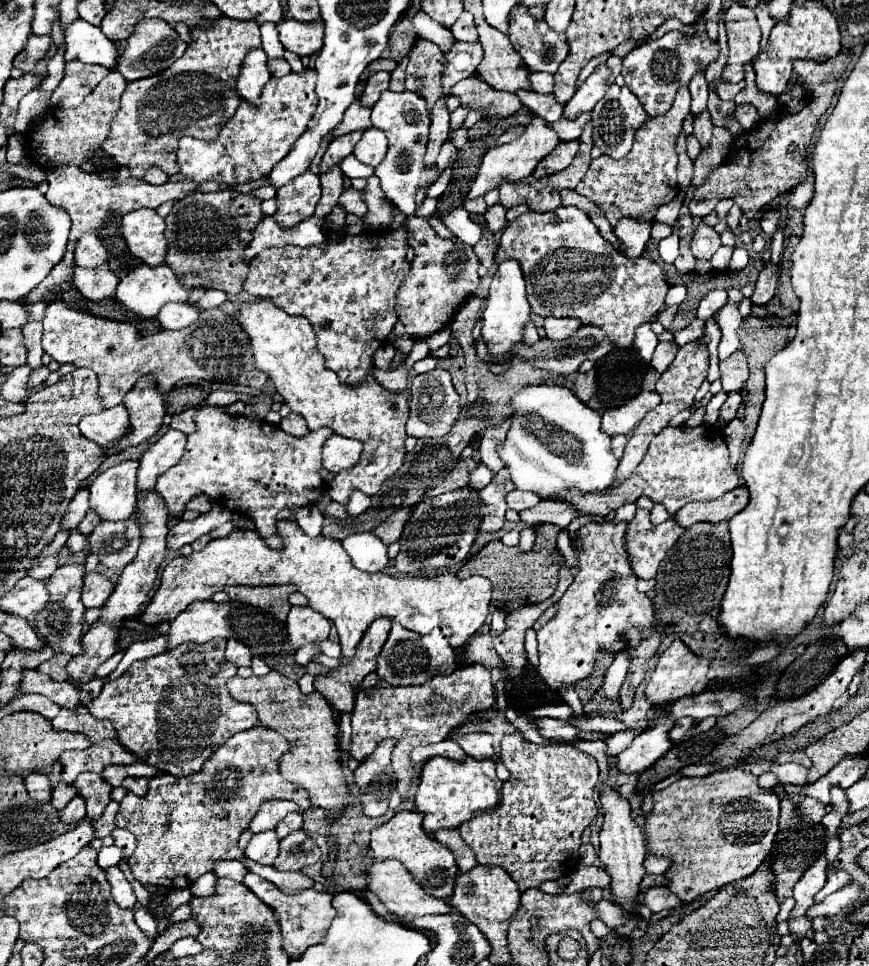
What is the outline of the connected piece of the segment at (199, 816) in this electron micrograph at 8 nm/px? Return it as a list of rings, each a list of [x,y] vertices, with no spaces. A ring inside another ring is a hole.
[[[262,725],[232,735],[212,761],[204,763],[204,769],[188,777],[158,775],[150,779],[148,793],[138,797],[126,793],[120,803],[116,825],[136,835],[138,847],[128,857],[134,879],[142,885],[160,885],[168,889],[190,887],[202,873],[212,871],[212,863],[218,859],[238,859],[250,865],[250,871],[266,881],[272,881],[284,893],[308,889],[314,881],[302,873],[280,873],[272,867],[260,865],[244,855],[238,847],[238,837],[248,829],[250,819],[256,815],[258,805],[264,799],[288,799],[302,811],[310,809],[306,791],[278,773],[278,759],[290,745],[286,739]],[[216,775],[224,775],[224,795]]]

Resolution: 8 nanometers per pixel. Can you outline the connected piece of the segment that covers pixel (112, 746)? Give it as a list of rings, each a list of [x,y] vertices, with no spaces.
[[[106,739],[100,743],[92,743],[88,749],[82,751],[66,751],[60,755],[62,765],[62,783],[72,783],[82,771],[94,771],[100,773],[106,765],[114,763],[136,763],[138,757],[124,749],[116,739]]]

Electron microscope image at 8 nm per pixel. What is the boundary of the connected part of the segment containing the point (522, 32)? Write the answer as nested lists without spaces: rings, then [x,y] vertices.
[[[516,5],[512,9],[510,41],[530,71],[556,73],[558,65],[568,55],[566,35],[554,33],[544,21],[532,19],[526,5]]]

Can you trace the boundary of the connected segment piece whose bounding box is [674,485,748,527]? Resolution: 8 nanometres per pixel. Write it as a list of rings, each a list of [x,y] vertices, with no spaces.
[[[736,487],[728,493],[724,493],[722,497],[714,499],[714,501],[692,501],[688,505],[684,505],[674,519],[682,525],[682,527],[692,527],[698,521],[708,521],[708,523],[720,523],[720,521],[728,521],[732,519],[738,511],[742,511],[748,503],[748,489]]]

